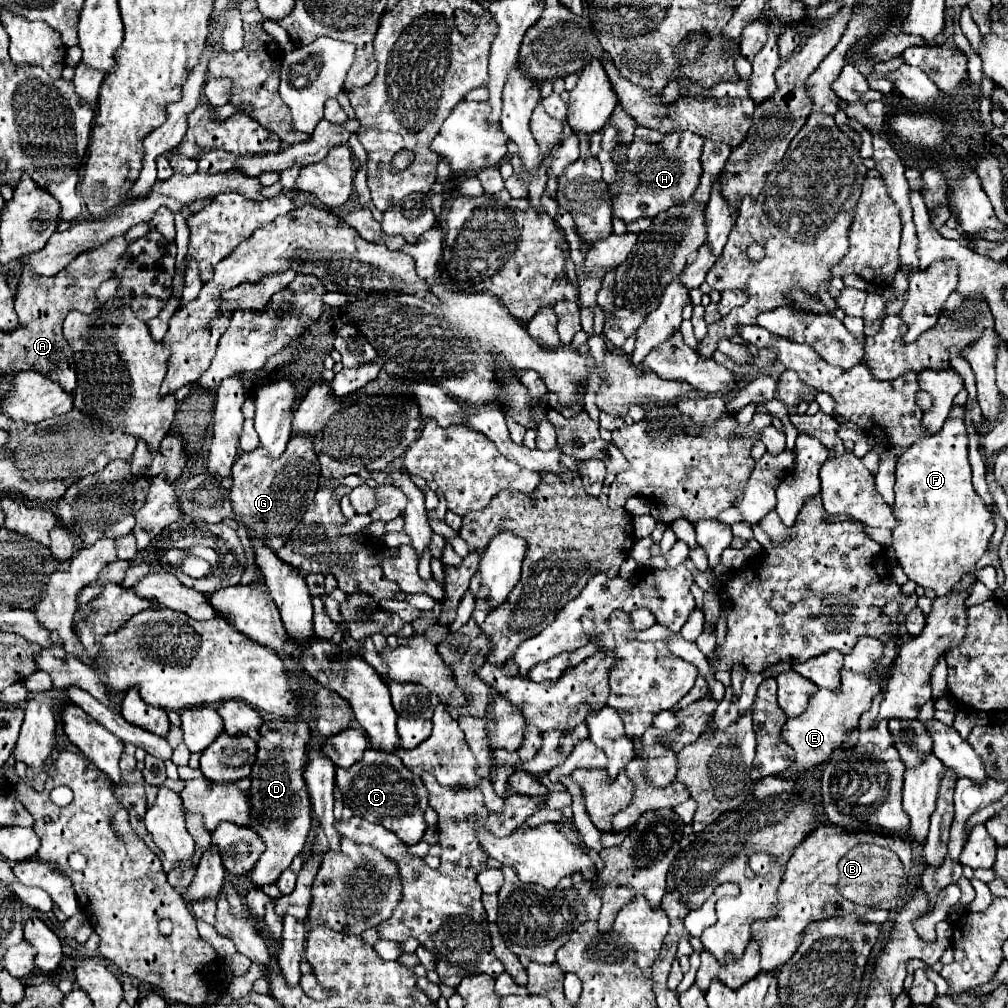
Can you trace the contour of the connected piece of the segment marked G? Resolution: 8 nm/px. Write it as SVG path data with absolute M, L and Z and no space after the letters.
M293 435L287 449L277 459L269 459L261 447L251 453L243 453L233 463L233 511L237 513L239 523L243 523L247 529L253 529L267 547L279 551L293 527L313 505L319 477L321 469L313 451L313 439L309 439L309 435Z

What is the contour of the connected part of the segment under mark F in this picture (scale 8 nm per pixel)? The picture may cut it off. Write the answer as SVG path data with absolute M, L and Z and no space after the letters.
M953 405L947 421L937 435L929 435L913 443L897 459L897 483L895 483L895 513L899 525L893 529L893 549L897 553L899 565L905 575L925 589L933 589L939 597L949 593L959 579L973 571L995 531L995 521L991 509L975 493L971 485L971 465L969 465L969 439L965 427L965 409Z

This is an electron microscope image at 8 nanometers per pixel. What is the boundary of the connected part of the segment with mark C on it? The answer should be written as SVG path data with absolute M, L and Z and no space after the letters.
M367 749L363 759L349 769L337 769L337 787L343 793L343 803L351 807L357 817L371 823L381 823L407 845L423 839L427 829L423 813L429 807L429 793L423 779L413 775L395 753Z

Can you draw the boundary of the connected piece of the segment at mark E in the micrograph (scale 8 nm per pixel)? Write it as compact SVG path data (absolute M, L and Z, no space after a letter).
M843 669L841 671L841 693L819 689L813 695L813 699L803 715L799 715L795 719L787 719L785 727L781 727L781 739L789 747L793 747L795 759L793 759L791 767L777 777L795 779L799 773L805 773L805 771L825 763L829 759L829 755L843 745L847 733L859 727L861 713L869 711L871 699L879 693L881 693L881 687L877 681L871 681L865 675L855 675L855 673Z

